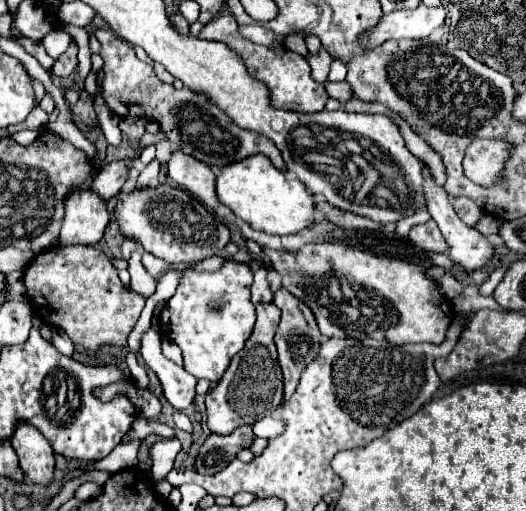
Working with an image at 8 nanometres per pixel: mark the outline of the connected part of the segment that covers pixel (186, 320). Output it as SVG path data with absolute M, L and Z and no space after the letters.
M226 261L218 271L182 269L176 293L160 313L160 331L162 337L174 341L182 349L184 369L194 377L218 383L230 359L252 335L256 319L250 301L250 285L252 269L236 261Z

